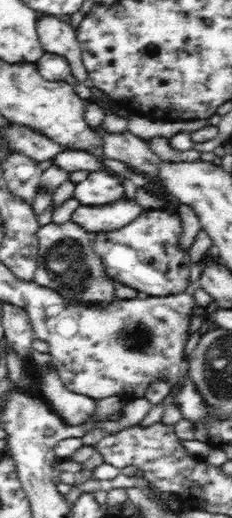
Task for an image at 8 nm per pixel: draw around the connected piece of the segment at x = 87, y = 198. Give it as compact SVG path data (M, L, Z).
M91 171L76 185L76 200L84 206L105 206L125 198L125 190L117 176L105 171Z

